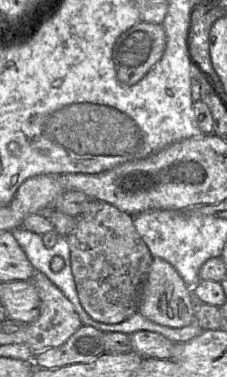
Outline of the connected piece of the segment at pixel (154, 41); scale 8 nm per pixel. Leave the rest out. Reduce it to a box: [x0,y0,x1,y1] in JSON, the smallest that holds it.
[113,21,166,86]

